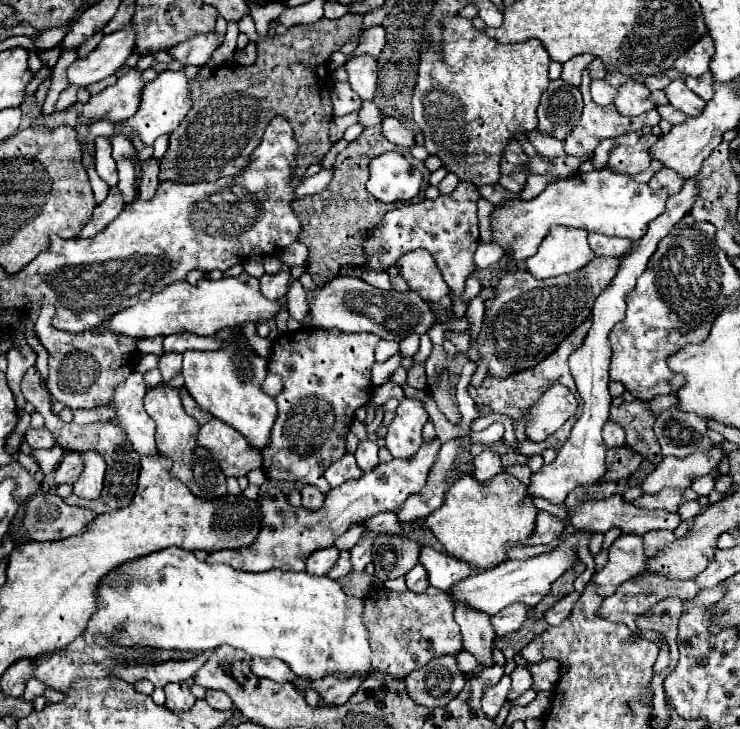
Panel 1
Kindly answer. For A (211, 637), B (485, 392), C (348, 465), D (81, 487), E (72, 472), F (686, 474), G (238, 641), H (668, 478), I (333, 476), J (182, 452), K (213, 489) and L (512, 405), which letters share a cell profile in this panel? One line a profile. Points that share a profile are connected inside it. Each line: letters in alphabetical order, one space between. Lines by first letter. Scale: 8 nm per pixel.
A G
B L
C I
D
E
F H
J K

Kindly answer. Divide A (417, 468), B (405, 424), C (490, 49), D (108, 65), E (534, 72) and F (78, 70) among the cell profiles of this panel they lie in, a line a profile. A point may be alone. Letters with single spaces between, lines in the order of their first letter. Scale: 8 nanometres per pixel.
A
B
C E
D F

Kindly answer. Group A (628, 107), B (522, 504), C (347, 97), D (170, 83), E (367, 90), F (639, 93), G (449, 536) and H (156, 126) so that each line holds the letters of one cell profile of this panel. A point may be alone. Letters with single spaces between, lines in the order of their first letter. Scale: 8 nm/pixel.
A F
B G
C
D H
E

